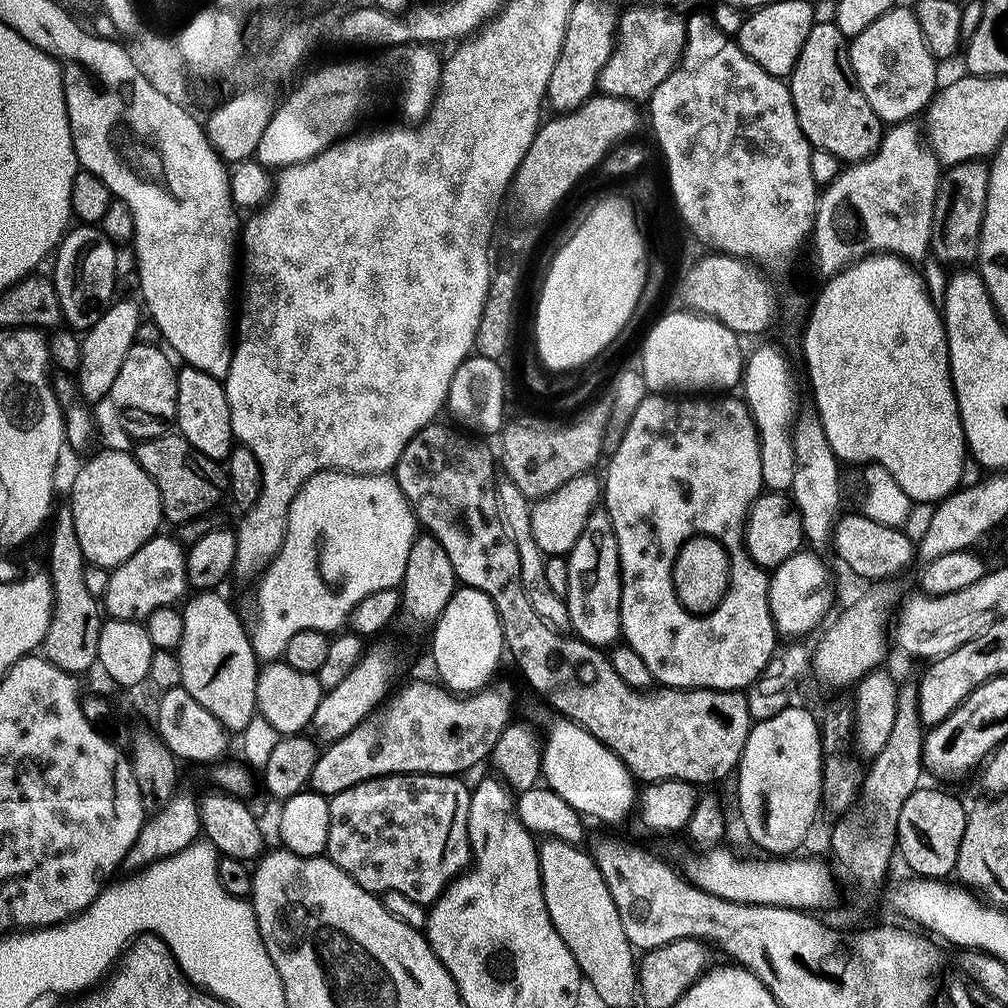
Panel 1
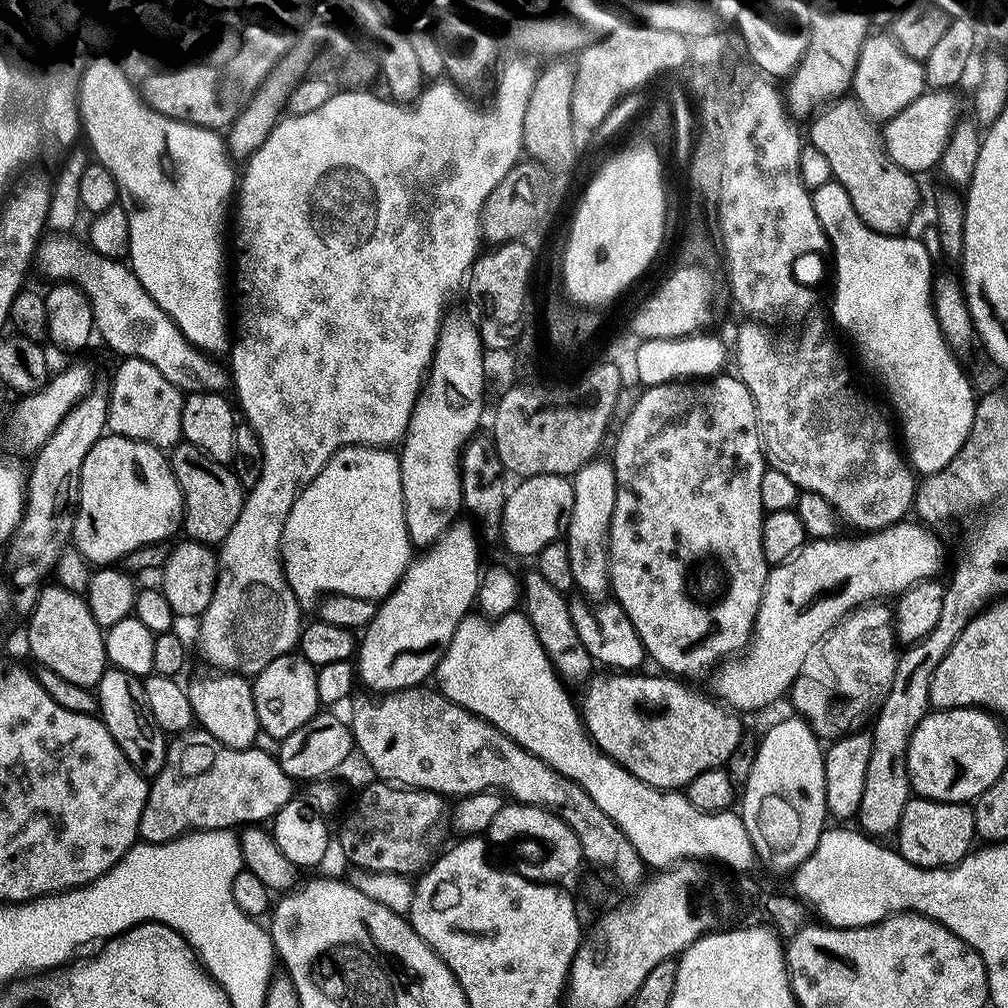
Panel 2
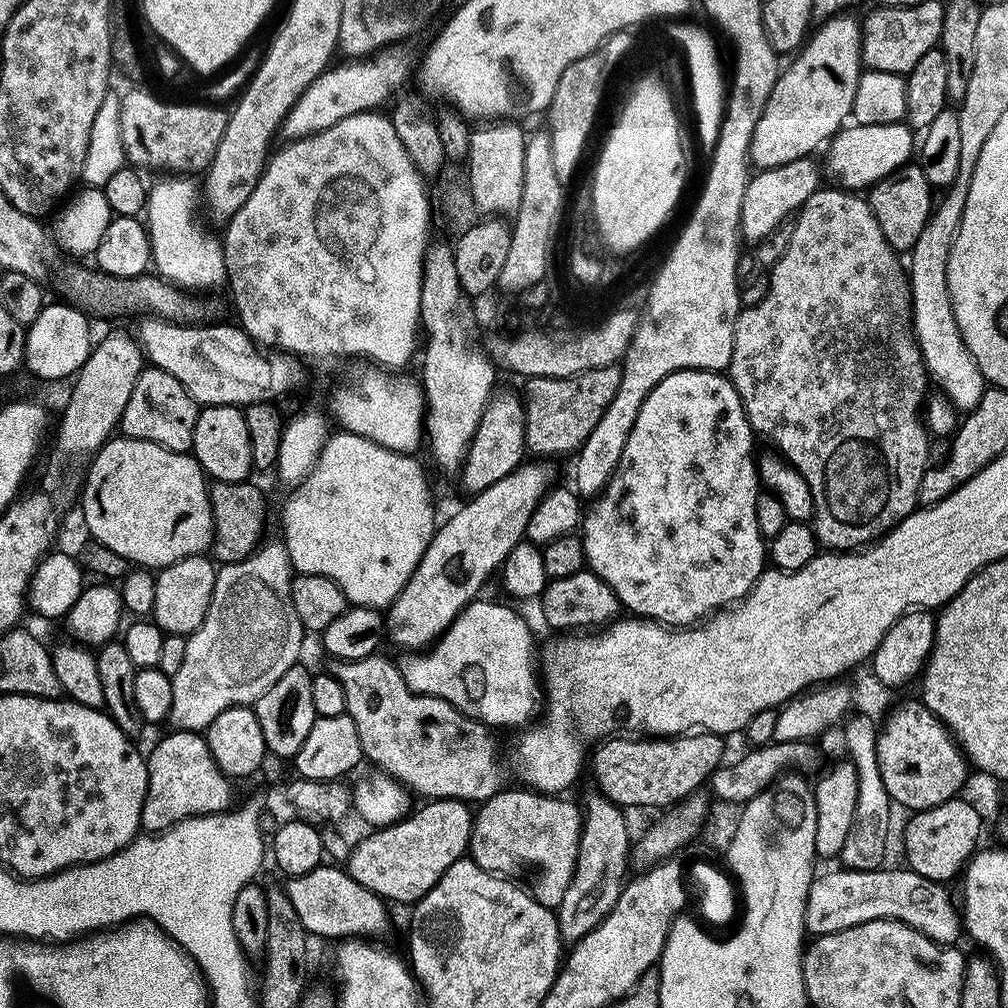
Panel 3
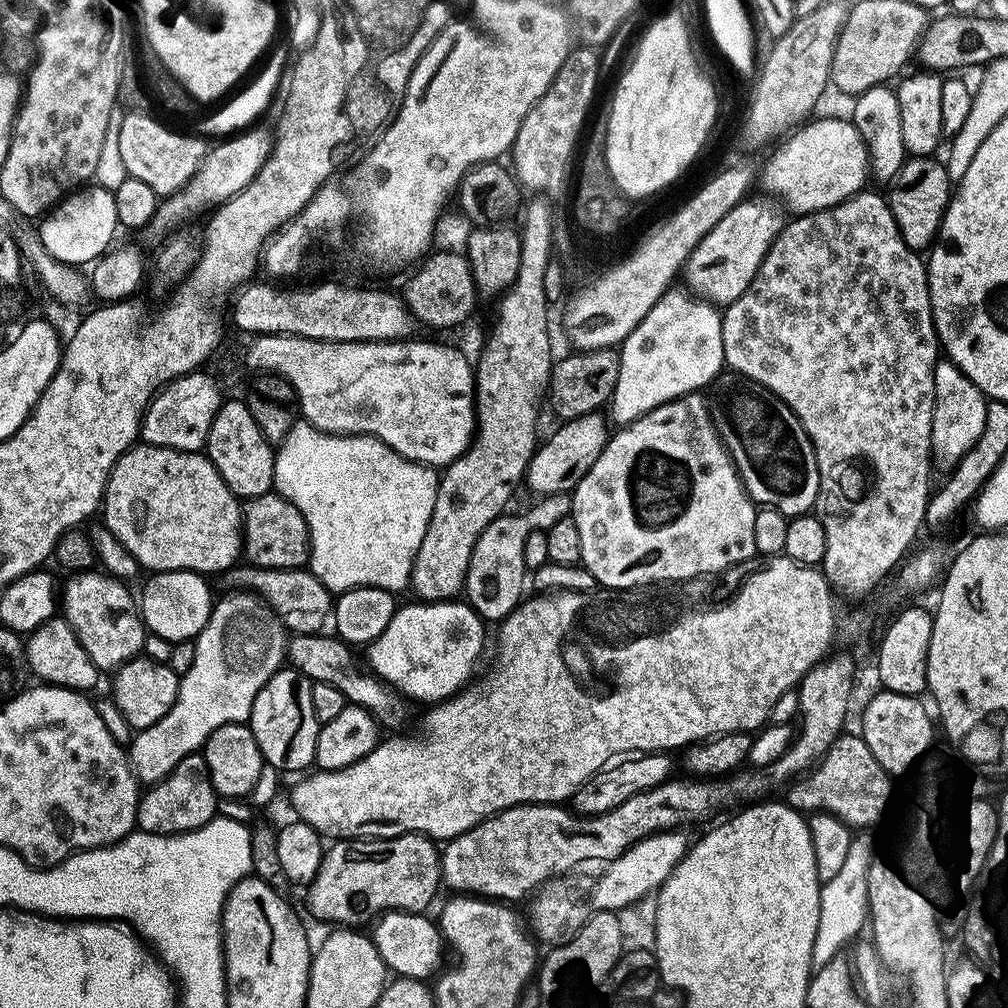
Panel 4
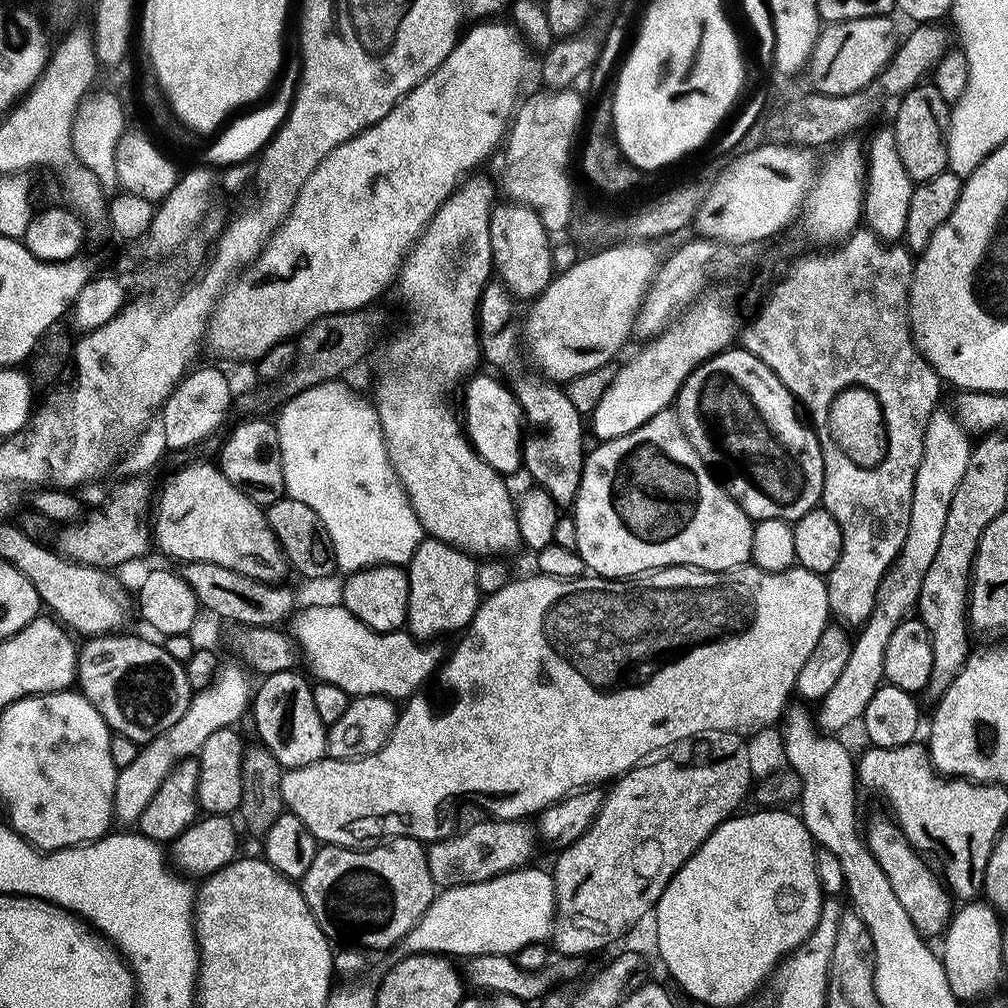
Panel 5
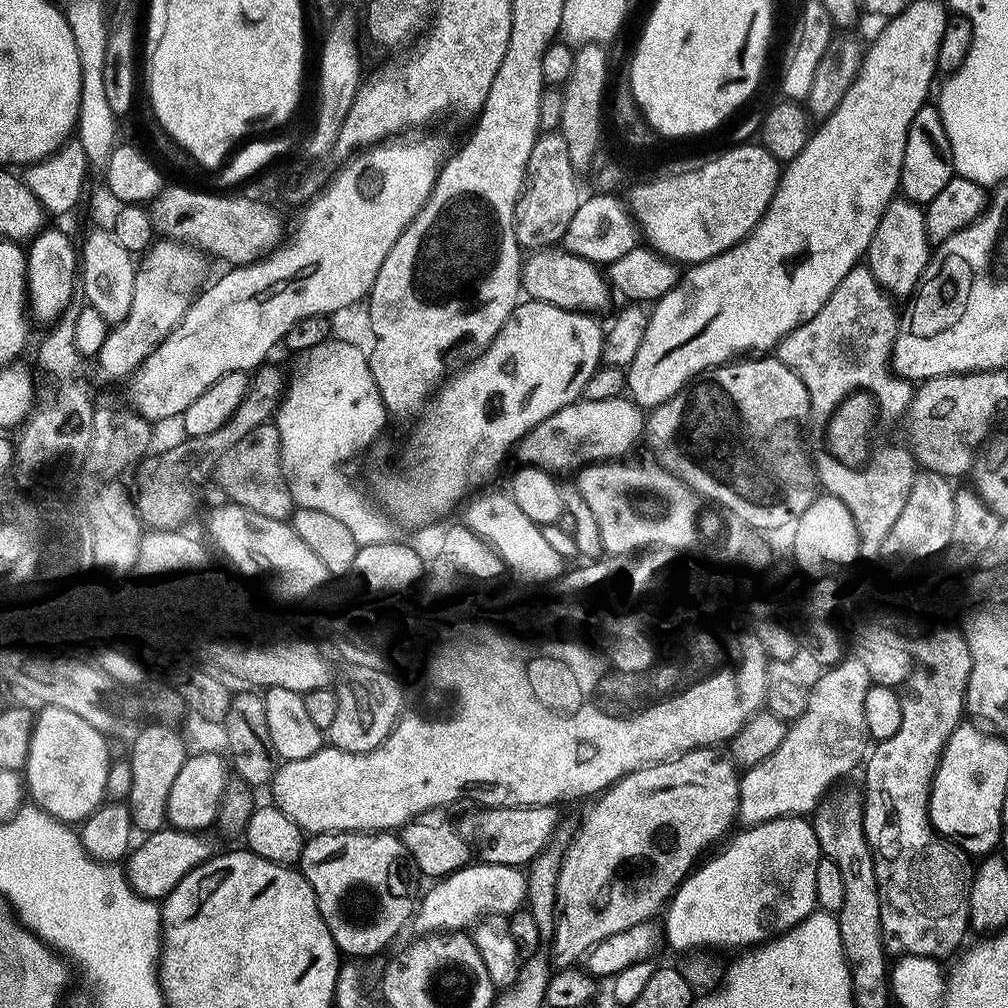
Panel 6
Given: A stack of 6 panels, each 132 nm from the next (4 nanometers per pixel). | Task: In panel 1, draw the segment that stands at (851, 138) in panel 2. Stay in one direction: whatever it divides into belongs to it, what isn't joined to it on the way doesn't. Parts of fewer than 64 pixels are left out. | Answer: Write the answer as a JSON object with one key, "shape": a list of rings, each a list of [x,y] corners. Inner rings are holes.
{"shape":[[[835,22],[813,24],[802,54],[798,54],[788,89],[794,102],[798,126],[813,149],[830,150],[845,165],[857,164],[876,153],[876,148],[886,131],[885,121],[874,114],[866,94],[855,84],[852,59],[848,56],[849,37],[838,30]]]}

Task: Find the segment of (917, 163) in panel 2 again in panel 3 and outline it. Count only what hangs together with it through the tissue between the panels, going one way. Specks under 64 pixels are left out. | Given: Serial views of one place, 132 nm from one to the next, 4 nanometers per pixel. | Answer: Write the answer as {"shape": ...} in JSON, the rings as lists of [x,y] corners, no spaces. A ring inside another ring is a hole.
{"shape":[[[901,122],[899,124],[858,124],[853,123],[851,126],[845,126],[832,137],[830,143],[827,145],[826,153],[828,152],[828,168],[826,164],[826,172],[832,176],[836,176],[835,183],[844,190],[868,190],[872,185],[877,184],[879,180],[887,180],[893,174],[899,173],[900,169],[905,167],[913,159],[914,156],[914,140],[912,144],[912,135],[914,135],[913,129],[909,127],[907,123]]]}

